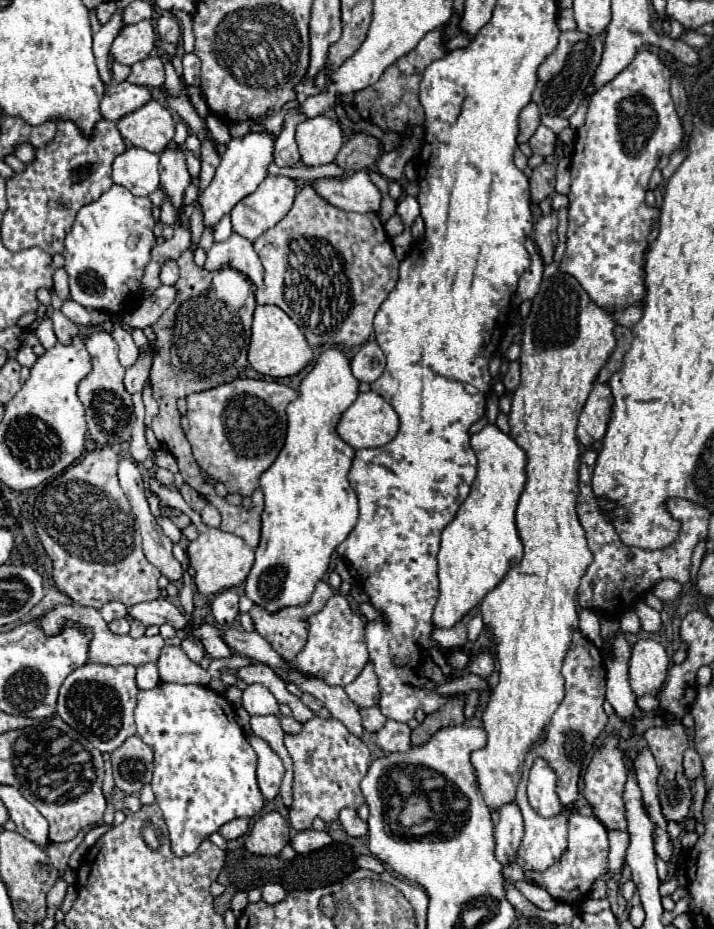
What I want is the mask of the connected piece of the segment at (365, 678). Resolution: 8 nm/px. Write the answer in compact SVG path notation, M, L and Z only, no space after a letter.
M367 663L365 669L361 671L361 675L349 683L345 687L349 699L359 705L361 709L365 707L375 707L377 701L379 701L379 679L375 675L375 669L373 669L373 663Z

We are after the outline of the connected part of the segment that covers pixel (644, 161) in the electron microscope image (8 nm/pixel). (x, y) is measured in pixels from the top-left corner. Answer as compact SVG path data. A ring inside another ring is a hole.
M639 51L635 55L635 59L631 61L629 67L625 67L615 79L611 79L605 87L601 87L589 101L587 107L587 119L585 125L577 129L577 141L575 141L575 153L573 153L573 163L571 163L571 197L569 197L569 229L567 229L567 249L563 253L563 261L561 261L561 271L573 275L581 287L589 293L589 297L603 309L607 311L621 311L627 305L633 303L641 303L643 295L645 295L645 283L643 283L643 253L647 249L647 235L651 231L651 223L659 217L657 209L647 209L645 205L645 191L647 191L647 183L649 177L653 173L653 169L657 167L657 161L663 155L671 155L673 151L677 151L683 143L683 125L681 119L675 111L673 99L669 95L669 79L671 79L671 71L663 65L663 61L651 53L651 51Z

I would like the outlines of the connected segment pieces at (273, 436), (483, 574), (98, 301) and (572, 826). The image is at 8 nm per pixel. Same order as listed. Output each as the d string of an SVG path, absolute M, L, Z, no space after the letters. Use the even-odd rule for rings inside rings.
M237 377L231 383L187 395L187 439L193 457L211 483L223 483L231 493L251 497L259 489L259 477L277 459L287 433L285 409L297 393L277 381Z
M485 425L479 433L471 435L471 447L477 455L477 477L455 519L441 533L441 549L437 557L439 599L433 611L433 623L445 629L461 621L461 617L505 577L507 569L523 557L523 543L515 525L515 509L525 487L525 451L497 425Z
M113 185L97 201L81 207L63 251L71 299L83 307L104 307L109 314L133 309L141 291L143 267L155 245L153 227L149 197L135 197L121 185Z
M569 807L569 845L567 845L567 851L547 871L525 871L525 877L529 881L533 881L537 887L545 889L557 903L567 903L567 905L577 907L589 897L591 885L607 873L607 853L609 853L609 843L607 843L605 827L597 819L583 817L577 813L575 807Z

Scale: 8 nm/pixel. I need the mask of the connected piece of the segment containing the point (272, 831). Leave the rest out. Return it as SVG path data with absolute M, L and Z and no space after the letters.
M277 811L265 813L257 819L251 833L247 835L245 847L255 855L279 855L279 851L289 843L291 827Z

